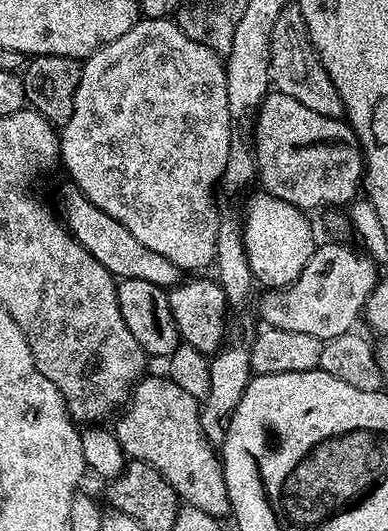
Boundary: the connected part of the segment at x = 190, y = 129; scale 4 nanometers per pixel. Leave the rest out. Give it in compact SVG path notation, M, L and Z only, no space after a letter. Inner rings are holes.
M167 17L148 18L137 20L126 35L114 39L114 43L97 49L91 57L83 62L80 71L78 91L74 95L74 115L62 127L60 138L60 161L68 168L72 176L71 184L83 193L85 199L94 203L110 219L118 219L142 247L150 247L150 251L158 251L165 259L170 259L181 271L204 271L216 260L216 244L218 243L218 223L221 210L216 209L215 193L218 193L220 177L226 167L226 155L230 155L232 142L233 120L228 110L226 99L226 71L221 54L210 51L210 47L202 47L202 43L194 43L190 35L186 35L177 27L175 20Z

